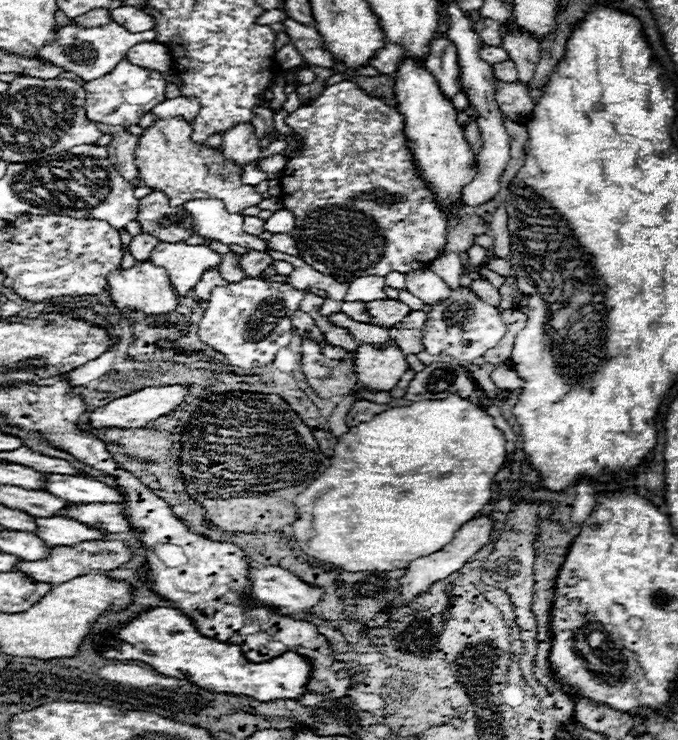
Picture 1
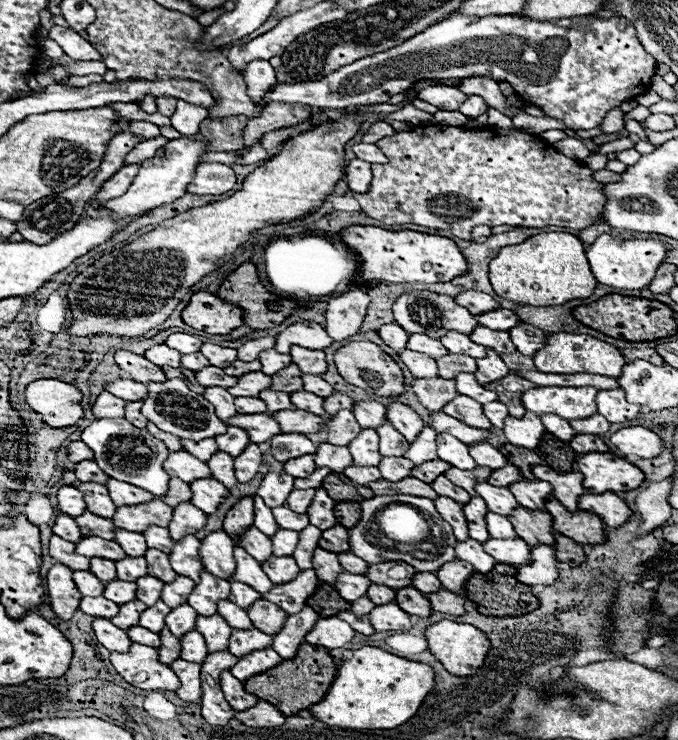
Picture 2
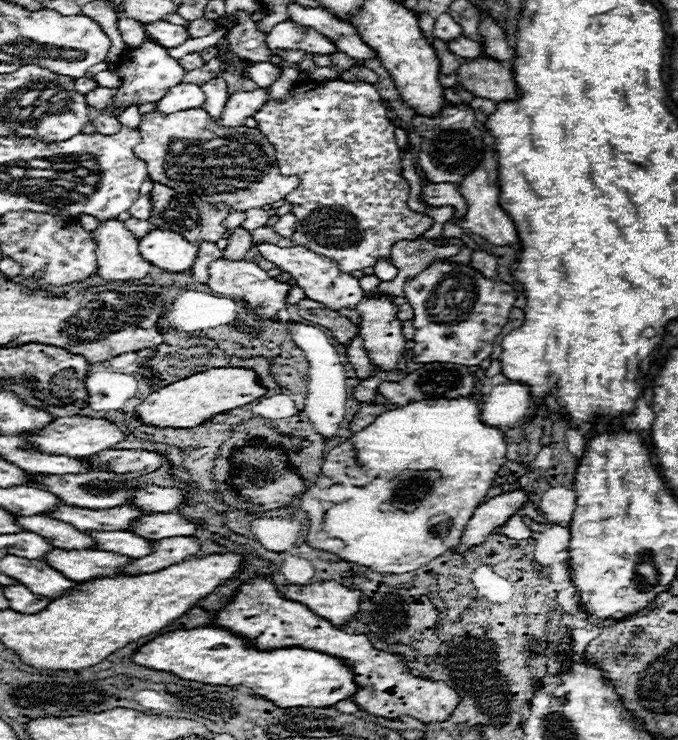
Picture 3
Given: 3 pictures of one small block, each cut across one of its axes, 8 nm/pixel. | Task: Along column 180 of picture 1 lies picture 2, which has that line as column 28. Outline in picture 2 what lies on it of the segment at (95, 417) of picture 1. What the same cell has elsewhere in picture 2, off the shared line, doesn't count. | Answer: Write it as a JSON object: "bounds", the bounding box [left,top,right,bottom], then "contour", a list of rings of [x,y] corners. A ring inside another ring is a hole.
{"bounds":[24,378,84,428],"contour":[[[42,378],[34,380],[26,388],[24,396],[32,410],[42,414],[44,422],[52,428],[68,428],[84,418],[80,404],[82,392],[74,384],[54,378]]]}

